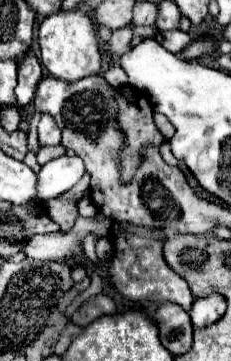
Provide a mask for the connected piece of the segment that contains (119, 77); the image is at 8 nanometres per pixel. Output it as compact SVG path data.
M113 66L113 68L109 68L105 74L103 74L103 78L111 84L111 86L119 86L119 88L123 88L123 86L127 86L127 74L121 70L121 66Z

